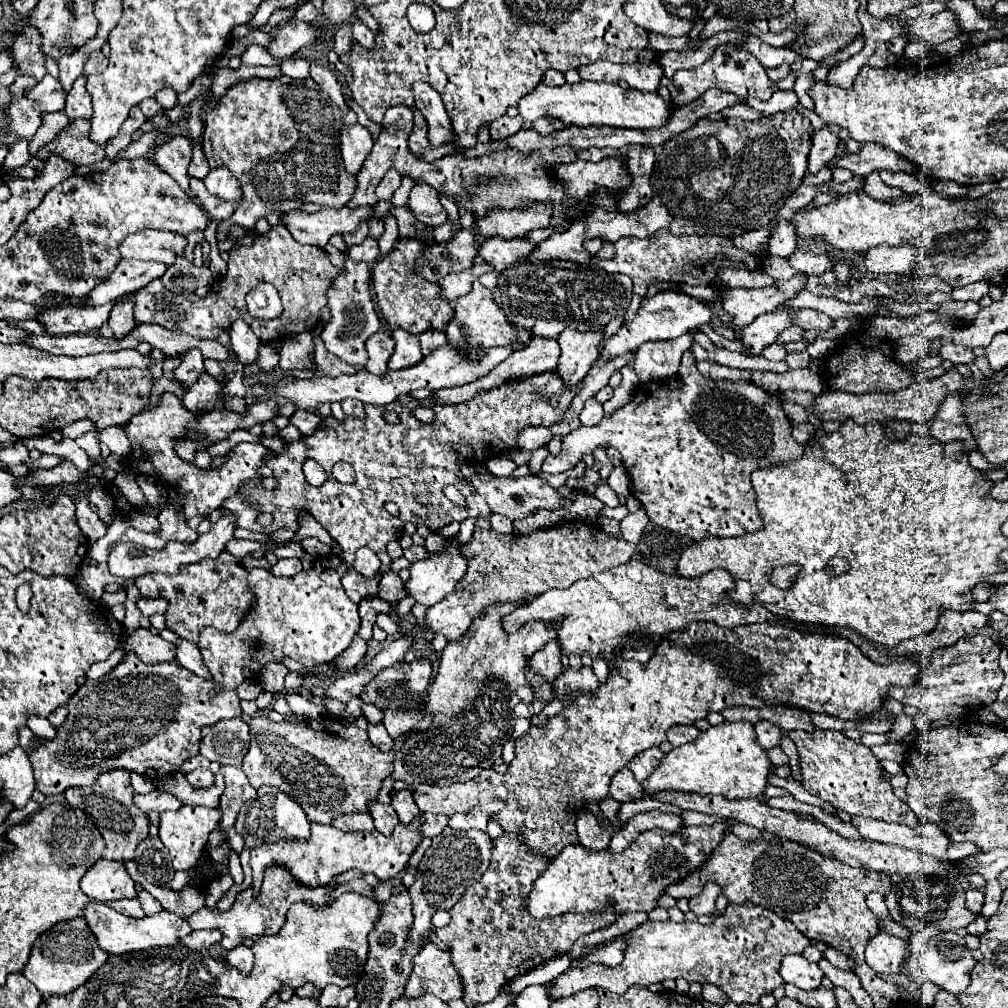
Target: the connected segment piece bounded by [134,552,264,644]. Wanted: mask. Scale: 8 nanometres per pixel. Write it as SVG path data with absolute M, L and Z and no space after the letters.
M220 552L218 558L204 558L202 562L182 566L176 574L146 574L138 576L134 582L144 598L164 598L168 602L168 610L164 614L166 628L180 634L188 642L198 644L200 632L206 626L220 632L234 632L238 628L254 602L248 574L252 568L262 564L262 560L252 558L250 554L236 558L228 552Z

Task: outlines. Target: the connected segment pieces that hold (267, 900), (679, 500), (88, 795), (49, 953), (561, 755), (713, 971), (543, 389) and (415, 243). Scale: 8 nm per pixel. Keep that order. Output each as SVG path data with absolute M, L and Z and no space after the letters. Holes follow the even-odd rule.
M276 866L276 868L270 868L268 872L266 872L266 888L260 892L260 900L258 902L254 902L252 900L252 896L250 896L250 888L248 890L244 890L244 892L240 892L238 896L236 896L236 900L234 900L234 904L232 904L232 908L230 910L226 910L226 912L196 912L196 914L192 914L190 918L188 918L188 922L190 922L190 926L194 924L194 928L216 928L216 930L220 930L222 932L222 940L220 940L220 946L224 948L224 950L232 950L232 948L236 948L236 946L240 946L240 944L244 944L248 938L252 938L252 936L272 936L272 934L278 934L278 930L284 926L284 922L286 922L286 912L288 912L288 908L294 904L294 902L302 902L304 898L306 900L310 900L310 902L314 902L314 904L320 904L320 906L324 906L324 904L328 904L328 900L330 900L330 890L328 890L328 886L322 886L322 888L318 888L318 890L304 890L302 886L294 886L294 882L290 882L290 874L286 874L286 870L282 870L280 866Z
M684 352L680 372L676 376L682 382L680 390L668 390L662 382L640 384L632 400L610 416L604 416L596 426L580 426L562 440L562 452L558 456L548 454L542 472L560 474L572 470L578 460L592 454L600 446L612 446L620 452L622 464L632 480L632 494L642 502L648 518L666 530L680 532L692 540L704 540L710 536L742 536L758 528L746 528L748 518L760 518L754 506L754 490L750 474L760 468L790 464L798 460L804 446L798 444L790 430L792 424L784 416L778 402L768 392L750 382L714 382L704 378L696 370L696 360L690 352Z
M110 770L98 776L98 780L92 786L74 786L70 790L64 792L66 800L72 808L80 808L100 830L102 838L106 840L106 848L104 848L104 858L108 860L132 860L134 858L134 850L140 842L140 838L144 838L148 834L148 816L142 814L134 802L134 790L130 784L130 776L124 770Z
M74 918L54 924L50 930L46 930L32 946L32 954L28 964L24 966L22 974L40 990L42 996L50 994L70 994L74 988L86 984L86 980L108 960L110 956L98 946L94 932L86 924L86 920Z
M694 622L694 626L688 626L684 630L678 630L674 634L666 634L666 638L662 640L662 646L658 646L656 650L656 656L652 658L652 662L648 662L646 666L638 664L638 662L618 662L618 670L616 672L610 672L608 680L604 684L598 686L598 692L596 696L598 698L580 698L576 704L568 706L566 710L562 710L560 714L556 716L550 716L546 720L544 726L530 726L528 734L524 734L516 746L514 746L514 752L516 752L516 758L510 762L508 770L504 774L498 774L494 768L486 768L482 770L476 778L468 780L468 782L462 782L462 784L452 784L448 788L440 788L440 786L430 786L430 784L420 784L418 788L414 788L414 800L418 804L418 808L422 812L432 812L432 814L444 814L444 816L450 816L450 814L456 814L456 812L468 812L472 806L476 806L478 802L492 802L492 800L498 800L502 798L506 802L506 806L498 812L498 814L492 814L490 820L496 820L500 822L500 826L504 828L504 832L514 832L514 834L520 834L522 842L528 846L528 850L544 856L544 858L554 858L554 854L560 854L560 850L566 846L566 844L578 844L578 832L576 832L576 818L578 818L578 810L584 808L588 802L594 802L598 804L600 800L604 800L608 796L608 786L610 786L610 780L612 776L622 770L636 754L652 748L652 746L658 746L660 742L666 740L666 730L672 728L674 724L694 724L696 720L700 718L706 718L710 712L722 712L724 708L728 706L754 706L754 708L764 708L764 706L778 706L778 704L790 704L790 706L800 706L800 708L806 708L810 712L824 712L824 714L832 714L832 716L838 716L842 720L860 720L860 718L870 718L872 714L876 714L882 706L882 698L888 696L888 690L892 686L914 686L920 678L920 662L912 662L912 660L892 660L888 664L880 664L880 662L874 662L872 658L868 658L856 644L852 644L848 638L842 638L842 636L834 636L834 634L802 634L802 632L796 632L792 628L786 628L786 626L774 626L774 624L768 624L768 622L762 622L762 624L750 624L750 626L740 626L740 628L734 628L734 630L722 630L720 626L714 626L710 622Z
M728 904L726 912L720 914L712 924L704 926L700 922L644 922L638 928L630 930L628 934L622 934L620 938L626 938L626 950L624 950L624 960L618 966L604 966L604 964L588 964L586 968L580 966L580 962L592 954L598 948L604 948L610 944L602 942L596 946L588 946L582 950L580 958L574 958L570 962L570 968L562 974L558 974L550 984L546 984L546 994L550 1000L560 1000L564 996L572 996L584 988L606 988L614 994L624 994L630 986L640 984L640 986L648 986L652 982L662 982L666 978L684 978L686 982L700 982L700 984L714 984L718 988L722 988L726 992L726 996L736 1002L736 1004L758 1004L760 996L764 994L772 994L774 988L782 986L784 980L780 976L780 962L786 954L802 954L802 950L810 944L810 940L792 924L786 922L782 918L778 918L774 912L762 908L762 906L754 906L754 904Z
M552 372L538 374L524 382L508 382L506 386L482 392L462 404L434 404L430 400L396 398L386 406L366 406L366 420L346 418L344 424L338 424L334 418L326 418L312 436L290 442L286 452L274 454L274 458L270 458L270 462L262 466L262 476L276 478L278 486L274 490L266 490L260 484L248 482L246 486L242 486L242 490L238 490L238 496L224 502L224 508L238 516L238 528L264 534L272 534L281 528L297 532L298 514L302 510L310 512L330 532L332 540L342 546L342 554L348 564L342 586L346 594L358 604L360 600L378 592L378 578L364 578L352 568L358 548L368 546L370 550L374 550L382 560L380 574L384 574L392 564L386 552L386 544L402 538L402 528L406 522L414 522L416 526L426 524L432 532L436 532L438 528L454 520L462 522L470 516L490 515L491 510L485 500L462 482L464 476L460 474L456 462L486 462L510 448L516 448L516 432L522 430L522 426L550 426L552 422L558 422L558 418L562 418L562 414L570 406L574 392L578 392L578 386L574 390L566 390L558 374ZM420 406L434 410L436 416L432 422L420 422L414 416L414 410ZM384 412L396 412L400 416L400 422L384 422ZM306 458L314 458L328 474L328 480L320 488L310 486L304 478L302 464ZM340 460L346 460L354 466L356 480L352 484L340 484L330 476L332 466ZM448 484L454 484L462 492L466 506L458 506L444 496L444 486ZM246 498L254 498L258 506L248 506ZM388 500L398 504L398 518L386 518L384 502ZM258 512L272 512L272 526L258 526Z
M400 238L396 242L394 250L388 256L384 256L382 260L378 260L370 270L372 272L372 288L376 292L376 302L380 306L382 318L390 330L402 328L414 336L418 336L426 330L444 332L450 318L454 318L452 304L448 300L440 298L442 288L438 288L438 284L428 282L414 270L416 258L422 254L422 248L426 248L426 246L430 246L430 244L424 240Z

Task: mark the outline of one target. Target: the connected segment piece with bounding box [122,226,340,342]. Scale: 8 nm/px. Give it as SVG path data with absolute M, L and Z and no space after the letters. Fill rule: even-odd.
M274 226L270 228L270 232L258 236L252 246L230 250L226 276L210 286L210 294L206 294L206 298L190 302L180 294L170 294L168 290L164 290L162 280L152 280L142 290L122 298L122 302L134 304L136 326L160 324L174 332L186 332L198 340L218 340L220 332L230 332L232 322L242 318L262 342L270 342L286 338L294 332L312 332L316 328L320 320L320 310L328 304L326 290L330 288L338 272L340 270L332 266L328 254L322 248L304 246L296 242L284 226ZM260 282L274 284L282 298L284 312L276 320L258 320L248 314L246 294L252 290L252 286Z

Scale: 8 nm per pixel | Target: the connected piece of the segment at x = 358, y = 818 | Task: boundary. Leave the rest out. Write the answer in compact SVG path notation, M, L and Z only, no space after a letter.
M342 814L332 822L342 832L372 832L374 822L370 814Z

